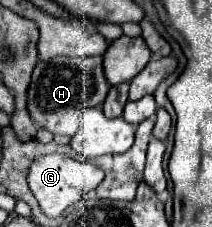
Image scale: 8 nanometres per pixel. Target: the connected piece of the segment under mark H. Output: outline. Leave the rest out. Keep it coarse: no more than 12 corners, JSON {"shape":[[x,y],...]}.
{"shape":[[102,57],[34,67],[28,113],[72,137],[110,85]]}

